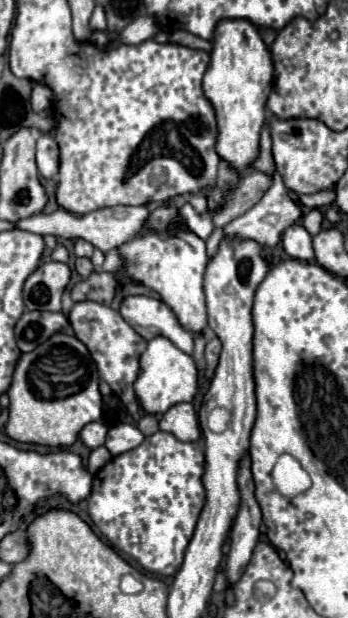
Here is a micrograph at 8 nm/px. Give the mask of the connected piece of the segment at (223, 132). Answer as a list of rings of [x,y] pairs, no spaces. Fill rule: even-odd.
[[[245,19],[219,21],[211,51],[211,63],[203,77],[203,93],[217,117],[217,155],[237,175],[249,171],[259,157],[259,131],[265,123],[265,105],[273,83],[273,61],[257,27]]]

